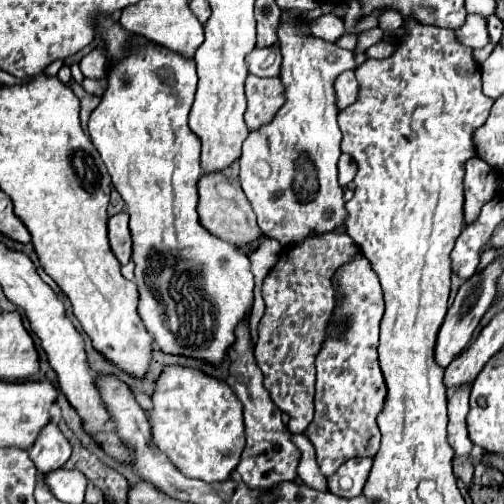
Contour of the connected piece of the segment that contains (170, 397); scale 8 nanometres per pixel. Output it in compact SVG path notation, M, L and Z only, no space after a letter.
M165 367L155 387L153 409L149 411L149 417L153 421L153 439L157 447L185 477L203 479L205 483L227 481L231 477L245 449L245 429L243 429L243 407L227 383L211 379L209 375L195 369Z

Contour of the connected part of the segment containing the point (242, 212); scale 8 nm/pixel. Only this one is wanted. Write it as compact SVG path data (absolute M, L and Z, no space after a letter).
M221 173L203 175L199 181L199 219L205 229L209 229L215 237L229 241L233 245L249 245L255 243L263 233L255 221L255 213L251 209L251 203L247 203L245 193L241 191L241 185L237 179L227 179Z

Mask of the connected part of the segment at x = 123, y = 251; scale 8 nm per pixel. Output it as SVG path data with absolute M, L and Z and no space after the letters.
M117 213L109 219L109 241L115 257L121 265L129 263L131 259L131 233L129 233L129 215Z

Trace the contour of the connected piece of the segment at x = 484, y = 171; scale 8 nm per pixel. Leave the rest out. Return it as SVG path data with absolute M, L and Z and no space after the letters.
M473 157L467 161L465 173L465 223L469 225L479 217L479 209L495 197L495 175L499 181L499 171L487 165L483 159Z

